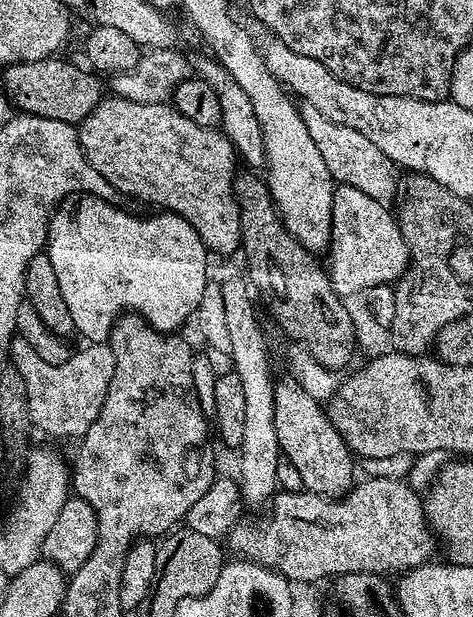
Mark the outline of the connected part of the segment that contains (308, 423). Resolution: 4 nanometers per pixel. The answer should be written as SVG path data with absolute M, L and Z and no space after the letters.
M291 376L279 377L275 381L274 423L281 457L292 460L292 465L304 479L305 489L311 494L341 498L354 489L356 477L352 451L346 447L346 441L330 422L330 415L323 403L313 399Z

